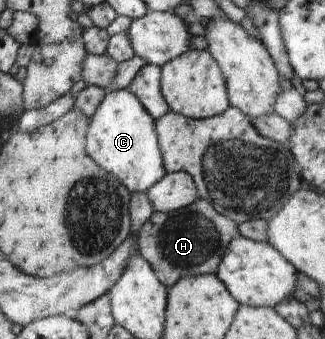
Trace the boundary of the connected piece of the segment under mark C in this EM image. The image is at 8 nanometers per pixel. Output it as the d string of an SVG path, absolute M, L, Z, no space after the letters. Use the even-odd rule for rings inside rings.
M128 88L108 91L94 115L89 118L89 124L90 137L85 137L85 141L90 141L89 156L119 178L131 193L147 192L167 174L164 173L162 155L156 141L154 119L141 104L137 94Z

